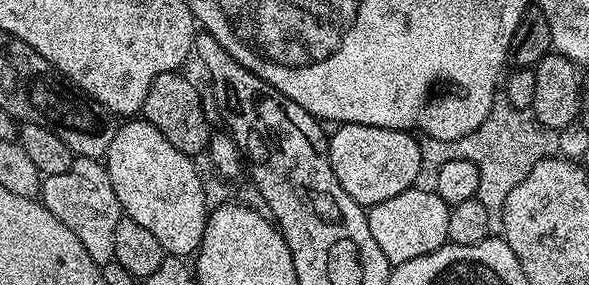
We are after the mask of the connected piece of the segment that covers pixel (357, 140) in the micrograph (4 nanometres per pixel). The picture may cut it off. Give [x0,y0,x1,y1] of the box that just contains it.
[327,123,425,209]

